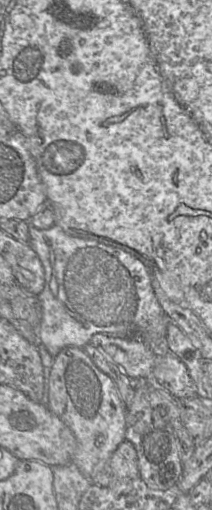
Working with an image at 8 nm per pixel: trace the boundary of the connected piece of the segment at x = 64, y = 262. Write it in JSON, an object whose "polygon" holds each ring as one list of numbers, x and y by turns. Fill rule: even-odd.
{"polygon":[[54,224,48,229,29,225,30,246,38,254,45,274,45,286,38,299,42,306,42,318,37,335,48,353,55,357,63,348,82,348,97,333,112,337,134,338,144,341,154,351,165,351,165,339,169,318,161,307,152,286,148,267,134,255,101,242,75,237]]}

